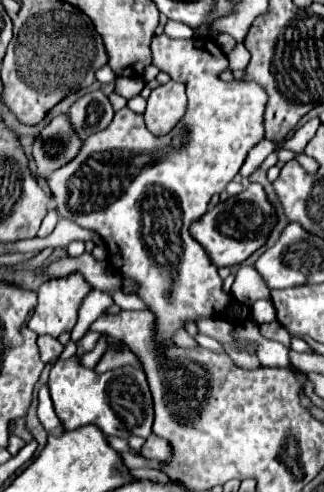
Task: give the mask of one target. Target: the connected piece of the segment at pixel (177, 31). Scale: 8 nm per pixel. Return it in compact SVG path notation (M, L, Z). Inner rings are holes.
M169 20L165 24L165 34L169 34L171 38L193 38L195 36L195 30L187 24L181 24L177 20Z

